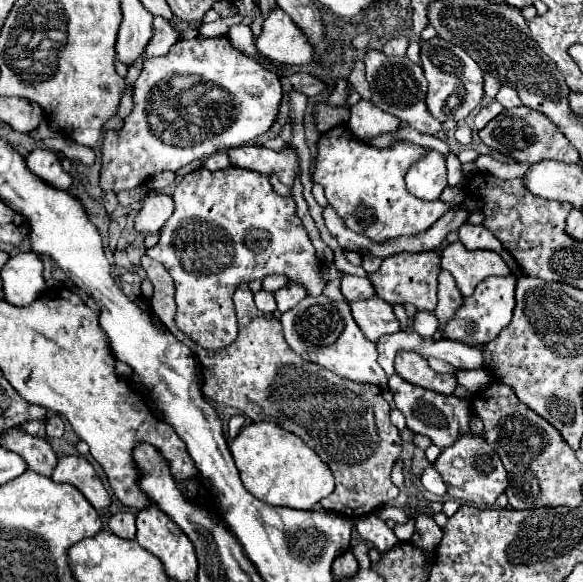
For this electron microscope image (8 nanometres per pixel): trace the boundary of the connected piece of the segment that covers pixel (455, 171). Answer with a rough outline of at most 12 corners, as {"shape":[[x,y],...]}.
{"shape":[[455,153],[445,157],[449,185],[463,181],[463,167]]}

